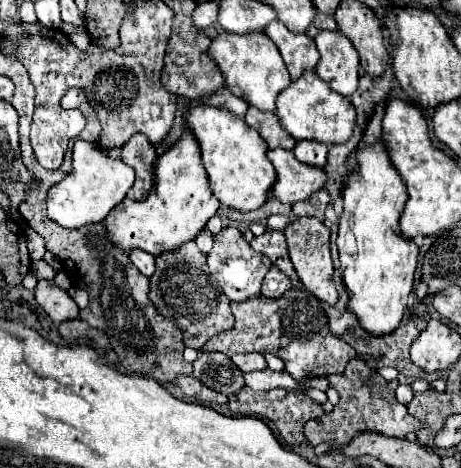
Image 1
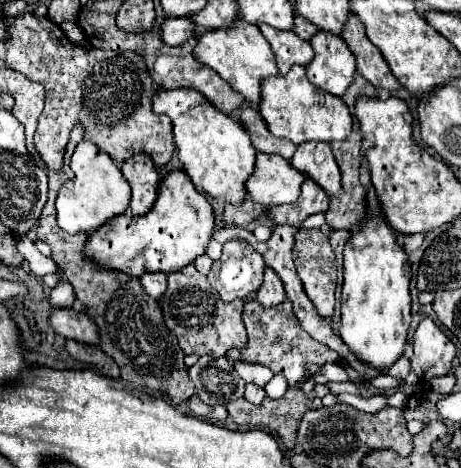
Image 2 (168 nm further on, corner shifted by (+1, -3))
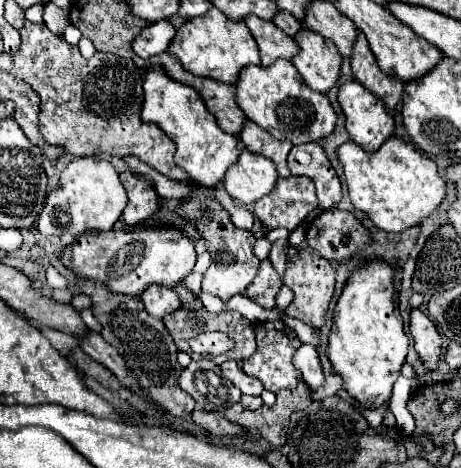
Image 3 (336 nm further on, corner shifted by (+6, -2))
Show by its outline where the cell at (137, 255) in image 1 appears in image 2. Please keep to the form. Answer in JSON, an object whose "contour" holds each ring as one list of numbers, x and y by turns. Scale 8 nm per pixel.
{"contour":[[145,273,141,277,141,285,143,285,145,293,155,301,159,301,161,295,165,293,165,283,167,283,167,275,165,273]]}

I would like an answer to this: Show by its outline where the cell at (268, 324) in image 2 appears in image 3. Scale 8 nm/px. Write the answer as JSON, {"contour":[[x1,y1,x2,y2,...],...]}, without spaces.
{"contour":[[280,320,276,322,264,322,264,324,254,324,254,334,256,334,256,352,242,362,242,370,250,376,256,376,264,382,264,388,270,392,278,392,282,388,294,388,300,382,300,370,292,364,292,356,296,348,302,346,298,336,288,330,288,326]]}

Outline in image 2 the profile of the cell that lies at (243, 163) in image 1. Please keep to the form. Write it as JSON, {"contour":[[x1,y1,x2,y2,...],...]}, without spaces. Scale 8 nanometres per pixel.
{"contour":[[159,89,153,97,153,111,165,113,171,119,179,161,197,191,205,191,213,197,225,197,227,203,239,205,245,199,245,181,255,169,257,155,243,125,217,111,195,89]]}

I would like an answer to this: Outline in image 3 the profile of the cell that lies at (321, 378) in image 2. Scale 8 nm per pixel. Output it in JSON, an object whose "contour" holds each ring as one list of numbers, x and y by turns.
{"contour":[[302,344,302,346,296,350,292,362,294,362,296,368,302,372,302,378,304,378,304,382,306,382,310,388,318,388,320,384,324,384,326,374,324,374,324,370,322,370,320,360,318,360,318,352,316,352,312,346]]}

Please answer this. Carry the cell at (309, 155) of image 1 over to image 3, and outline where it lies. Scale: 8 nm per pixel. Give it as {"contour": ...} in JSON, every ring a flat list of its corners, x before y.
{"contour":[[308,142,294,146,288,154,288,168,296,176,308,176,316,190,318,190,318,202,320,208,332,208,340,198,340,180,324,152,324,148,318,142]]}

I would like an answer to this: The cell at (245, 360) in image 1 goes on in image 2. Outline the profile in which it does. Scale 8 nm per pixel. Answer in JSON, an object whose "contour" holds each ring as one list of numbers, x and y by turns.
{"contour":[[235,361,235,371,239,373,239,377,245,381,245,383,255,383,259,387,265,387,273,373,269,371,269,367,261,367,261,365,253,365,253,363,243,363,243,361]]}

